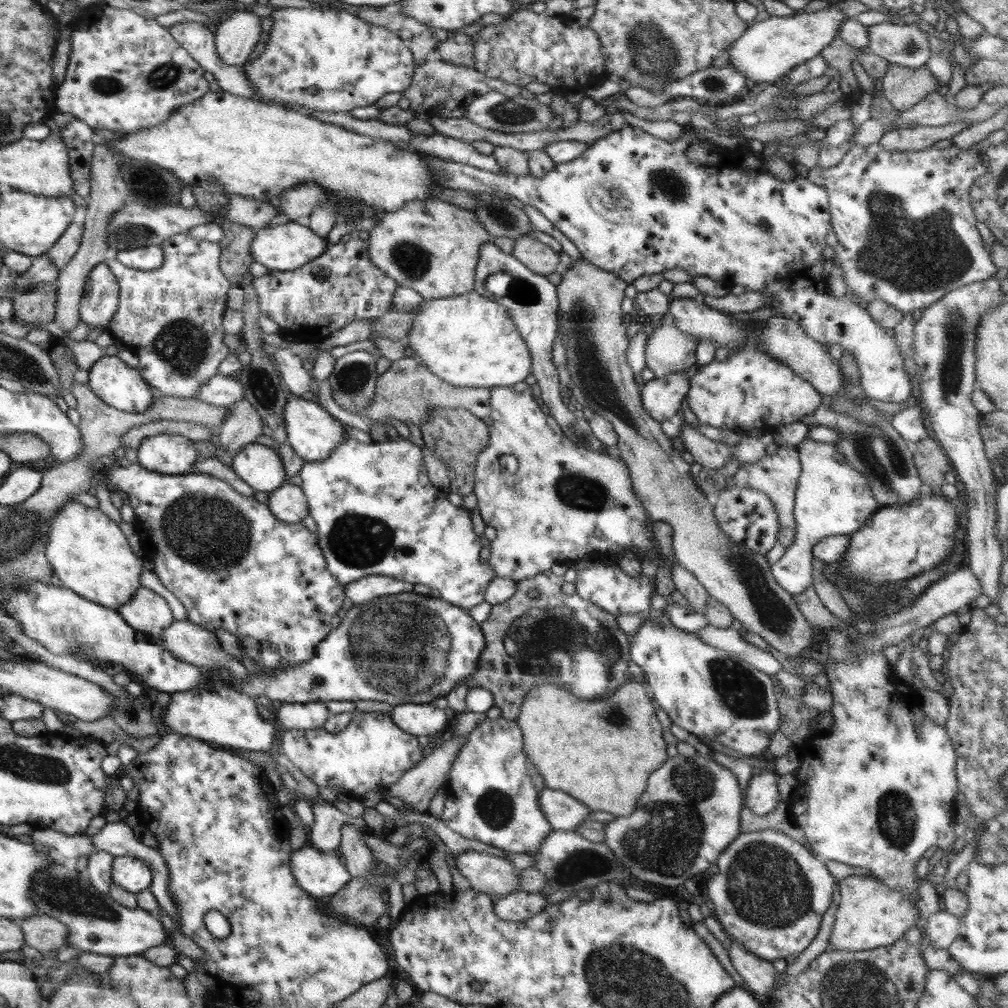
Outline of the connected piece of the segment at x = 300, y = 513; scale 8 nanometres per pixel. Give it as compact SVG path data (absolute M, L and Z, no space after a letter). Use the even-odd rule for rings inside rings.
M289 481L263 499L268 504L270 512L278 520L287 523L301 523L309 514L308 503L302 488Z

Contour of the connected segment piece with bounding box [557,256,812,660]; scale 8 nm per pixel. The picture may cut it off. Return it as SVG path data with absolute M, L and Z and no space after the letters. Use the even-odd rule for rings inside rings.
M583 256L581 258L577 258L576 261L569 264L566 268L561 268L562 273L562 280L560 284L557 286L557 297L559 300L559 308L560 314L560 332L558 333L558 337L562 339L564 348L566 349L567 354L567 363L566 368L568 372L570 372L570 378L572 378L572 382L582 390L582 394L586 397L588 406L591 410L594 410L595 416L600 416L609 420L613 424L613 429L616 431L618 435L618 442L616 446L617 454L620 455L620 459L625 462L627 469L629 470L630 481L632 481L632 491L636 495L636 498L642 502L642 508L647 512L649 515L649 519L653 520L655 523L664 522L671 525L673 528L673 543L672 548L674 550L675 558L679 562L680 566L689 570L695 577L698 582L702 583L702 586L706 589L706 592L712 598L716 599L717 602L722 603L728 610L733 614L735 620L739 620L744 628L746 628L749 632L754 632L754 634L758 634L760 638L766 640L770 646L776 648L782 652L782 654L786 654L788 658L796 659L801 657L800 654L812 644L812 627L811 624L804 618L804 615L800 612L798 605L796 605L796 601L794 600L793 595L788 594L776 581L773 577L772 571L772 564L766 560L766 556L762 556L761 554L756 554L755 552L750 552L741 542L732 542L729 539L729 536L726 536L720 529L716 520L716 517L713 513L713 506L712 504L708 503L708 499L706 499L706 494L702 493L700 489L698 489L698 485L694 483L694 478L691 477L690 472L690 465L682 459L680 456L680 451L675 449L672 446L671 438L665 435L662 432L660 427L661 423L656 422L654 418L652 418L649 414L646 414L646 411L643 409L642 401L641 401L641 386L636 383L633 379L633 370L630 368L628 361L626 360L626 350L628 350L628 346L630 346L630 337L627 334L627 328L622 325L622 320L624 320L622 313L622 309L620 308L622 300L624 300L624 290L628 287L628 283L624 282L624 280L620 280L617 278L613 273L605 272L600 268L592 265L592 263L588 263Z

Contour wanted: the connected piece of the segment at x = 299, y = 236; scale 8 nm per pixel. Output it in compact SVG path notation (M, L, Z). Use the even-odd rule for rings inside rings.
M290 221L288 224L276 228L262 228L256 230L251 245L251 256L254 262L262 264L272 271L290 271L312 262L326 251L326 241L314 234L310 228Z

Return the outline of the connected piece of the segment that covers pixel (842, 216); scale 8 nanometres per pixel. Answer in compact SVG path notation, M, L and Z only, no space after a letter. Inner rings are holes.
M858 143L851 145L850 150L843 156L842 160L827 169L819 167L812 167L803 171L803 175L811 180L814 184L820 185L828 192L828 211L830 211L831 231L834 231L838 243L834 246L834 257L830 262L837 262L842 269L842 279L847 287L847 294L855 295L860 301L860 304L866 305L873 300L883 300L901 310L902 312L912 312L918 308L925 309L927 306L934 304L939 298L947 295L948 292L995 277L997 267L991 261L991 256L984 248L984 242L981 238L979 231L976 229L976 218L971 206L971 186L975 180L980 178L987 171L986 166L983 164L982 152L979 151L977 144L964 149L956 147L955 144L944 150L938 150L934 145L932 147L922 149L919 151L911 150L888 150L885 149L880 143L872 143L868 146L863 146Z

